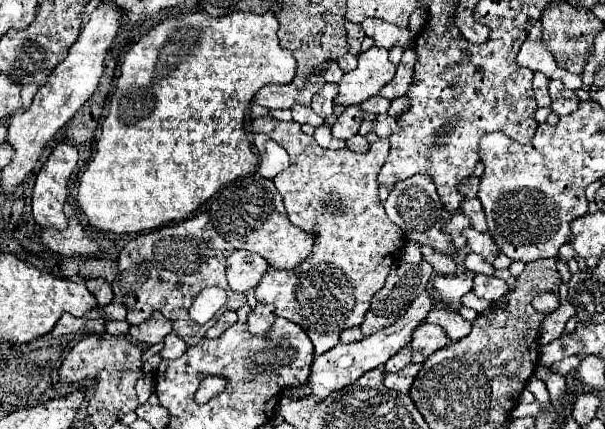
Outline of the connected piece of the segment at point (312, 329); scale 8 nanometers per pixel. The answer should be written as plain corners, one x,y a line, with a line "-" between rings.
261,116
253,120
253,132
263,132
281,144
289,158
291,166
281,172
273,182
277,192
283,196
287,216
293,226
303,228
305,232
313,234
313,250
305,262
301,262
295,270
275,270
271,268
261,284
255,288
255,298
261,304
275,304
275,312
281,318
287,318
299,324
315,346
315,354
323,354
337,346
339,334
347,328
359,326
373,294
385,284
391,264
399,258
401,248
405,244
403,230
391,222
385,214
385,208
379,200
379,186
377,186
377,172
389,154
389,140
377,138
367,152
351,152
351,150
325,150
321,148
313,136
307,136
301,130
301,124
295,120
281,122
271,116

